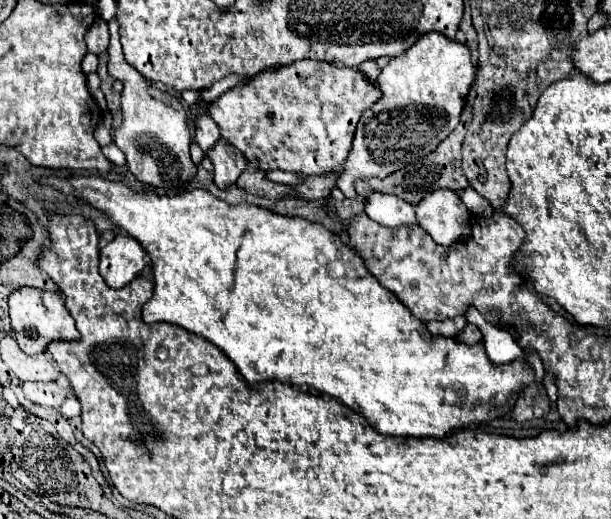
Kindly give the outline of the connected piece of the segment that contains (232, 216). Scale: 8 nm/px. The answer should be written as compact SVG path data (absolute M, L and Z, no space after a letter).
M50 176L50 178L40 178L40 184L46 184L50 188L60 190L60 192L72 194L80 200L86 200L92 208L104 212L116 226L126 230L128 236L138 240L142 244L142 248L150 254L152 270L154 270L154 294L144 306L144 312L142 312L144 322L148 322L148 324L150 322L168 322L168 324L176 324L180 328L186 328L188 332L200 334L202 338L216 344L236 364L236 368L240 370L240 374L248 382L278 380L278 382L286 382L286 384L296 384L296 386L308 384L320 392L326 392L334 398L340 398L348 408L366 416L366 420L382 434L416 436L416 438L426 438L426 436L444 438L448 432L458 430L462 426L476 424L476 422L488 422L488 420L494 420L494 418L506 414L514 406L518 392L522 392L522 388L526 388L534 380L532 368L528 366L526 360L514 360L510 364L496 366L488 360L486 350L484 350L484 342L468 346L468 344L454 342L452 338L432 336L422 322L418 322L414 316L410 316L410 310L394 294L390 294L386 288L382 288L378 284L378 280L374 280L374 276L370 276L370 272L366 272L362 258L352 248L344 246L340 242L340 238L336 234L332 234L330 230L326 230L322 224L314 224L304 218L280 216L280 214L274 214L266 208L248 206L248 204L230 206L224 200L212 196L208 190L190 190L190 192L176 194L176 196L158 196L156 192L140 192L138 194L130 186L126 186L124 182L112 182L112 180L106 180L100 176L72 176L72 178Z

